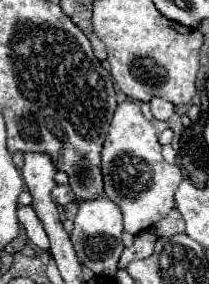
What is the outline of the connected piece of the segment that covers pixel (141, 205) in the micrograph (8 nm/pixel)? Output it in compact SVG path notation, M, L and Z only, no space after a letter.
M125 100L117 106L109 136L103 144L103 184L105 196L115 202L123 212L125 232L131 236L153 228L155 222L173 210L173 194L183 180L177 164L167 164L161 156L161 146L153 124L141 114L137 102Z

